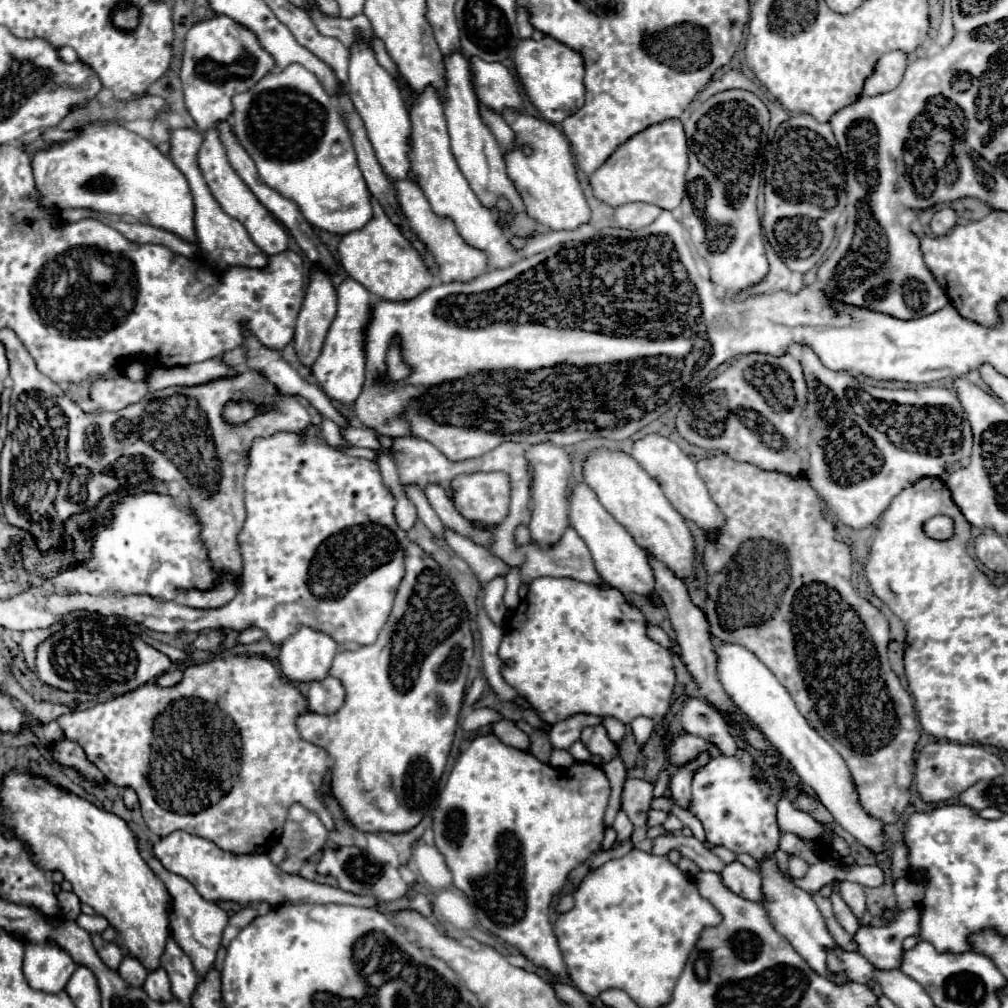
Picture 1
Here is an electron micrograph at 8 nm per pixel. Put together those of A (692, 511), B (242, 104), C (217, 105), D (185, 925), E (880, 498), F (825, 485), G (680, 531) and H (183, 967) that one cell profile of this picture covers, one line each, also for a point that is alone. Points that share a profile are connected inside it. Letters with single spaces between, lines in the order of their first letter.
A
B
C
D
E F
G
H

